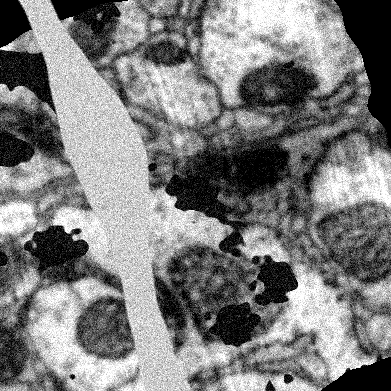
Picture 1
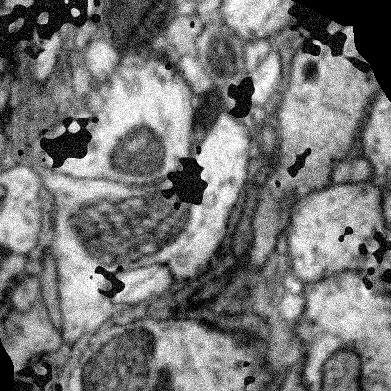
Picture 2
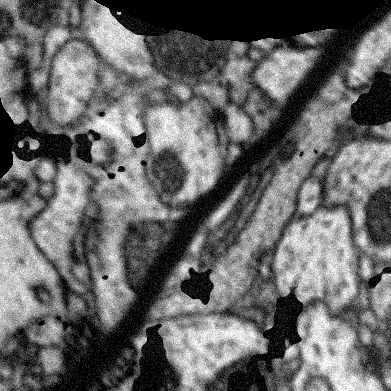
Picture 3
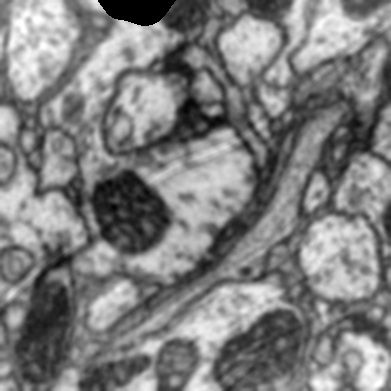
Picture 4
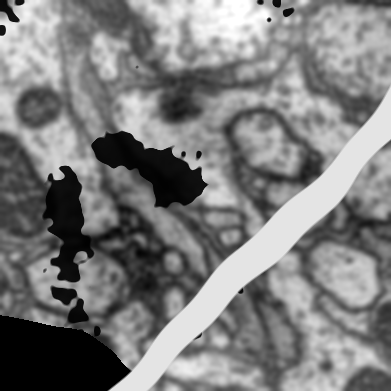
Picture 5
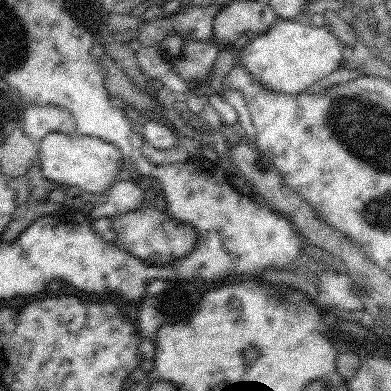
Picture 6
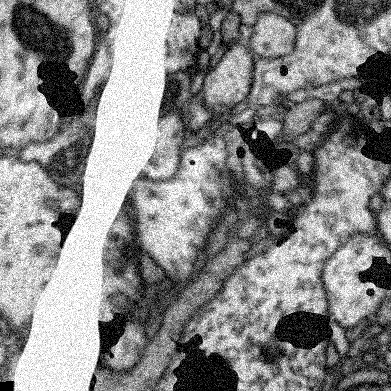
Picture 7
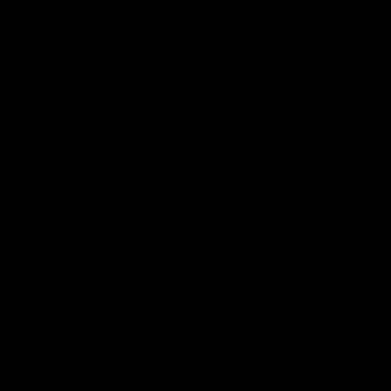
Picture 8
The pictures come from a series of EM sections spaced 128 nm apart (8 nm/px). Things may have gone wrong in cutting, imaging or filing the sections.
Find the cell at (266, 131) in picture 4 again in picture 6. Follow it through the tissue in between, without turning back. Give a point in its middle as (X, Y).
(159, 135)

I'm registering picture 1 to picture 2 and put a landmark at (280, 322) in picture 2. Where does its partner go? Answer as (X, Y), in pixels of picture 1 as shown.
(265, 116)

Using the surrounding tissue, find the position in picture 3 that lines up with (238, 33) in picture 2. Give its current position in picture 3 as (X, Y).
(282, 80)

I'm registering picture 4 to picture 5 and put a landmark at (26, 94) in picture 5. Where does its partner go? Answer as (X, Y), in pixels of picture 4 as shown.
(169, 380)

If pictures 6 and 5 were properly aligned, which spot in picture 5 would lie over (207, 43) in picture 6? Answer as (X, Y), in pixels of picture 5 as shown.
(142, 320)

